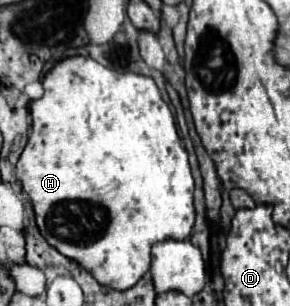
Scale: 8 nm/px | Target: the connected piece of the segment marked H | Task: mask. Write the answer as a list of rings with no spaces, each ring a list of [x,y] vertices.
[[[74,56],[58,62],[46,74],[42,84],[44,84],[44,96],[30,104],[32,130],[30,130],[30,140],[16,164],[16,178],[22,182],[24,192],[30,196],[36,212],[36,224],[40,228],[40,234],[48,240],[50,246],[54,246],[58,252],[62,252],[64,256],[68,256],[70,260],[86,268],[102,286],[108,286],[114,290],[130,290],[130,286],[134,286],[150,270],[150,248],[156,242],[162,242],[168,238],[188,238],[194,228],[194,218],[196,218],[194,176],[188,164],[188,152],[182,146],[182,140],[178,136],[174,116],[168,104],[162,100],[162,94],[150,76],[134,74],[134,72],[116,72],[98,64],[90,56]]]

